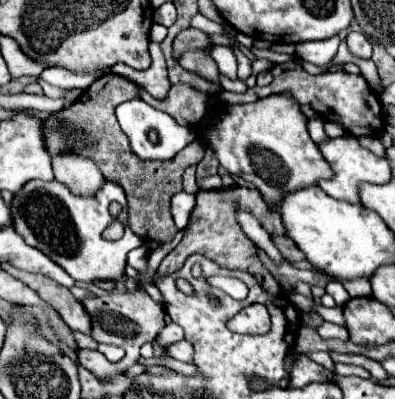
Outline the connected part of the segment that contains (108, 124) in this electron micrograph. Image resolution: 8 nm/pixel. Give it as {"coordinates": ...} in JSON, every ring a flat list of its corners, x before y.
{"coordinates":[[107,73,103,77,99,77,75,103,67,105,65,109,49,115,43,121,43,133,45,133,45,149,51,157,55,155,63,155,63,153,77,153,83,155,87,159,91,159,103,173,105,179,121,185,125,189,127,201,129,201,129,227,145,241,159,241,159,243,167,243,177,235,177,227,173,225,173,217,171,217,171,197,173,193,181,191,181,175,183,169,187,165,197,165,203,159,205,153,205,143,201,143,199,139,189,143,179,155,175,155,169,161,141,161,129,147,129,139,123,135,117,119,115,119,115,107,123,101,135,99,139,97,141,85,137,85,131,79,123,79,123,75,115,75,115,73]]}

